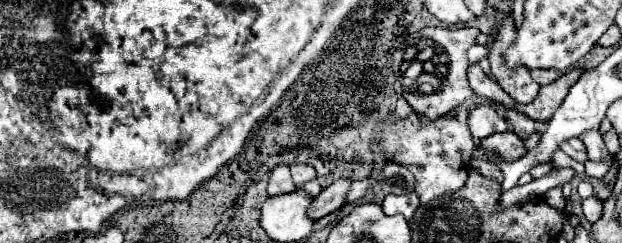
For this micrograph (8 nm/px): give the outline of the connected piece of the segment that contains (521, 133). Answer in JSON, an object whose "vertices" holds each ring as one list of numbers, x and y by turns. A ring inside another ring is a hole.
{"vertices":[[505,109,505,119,511,123,513,133,519,139,527,139,531,133,535,133,535,121,531,121,525,113,519,113,515,109]]}

